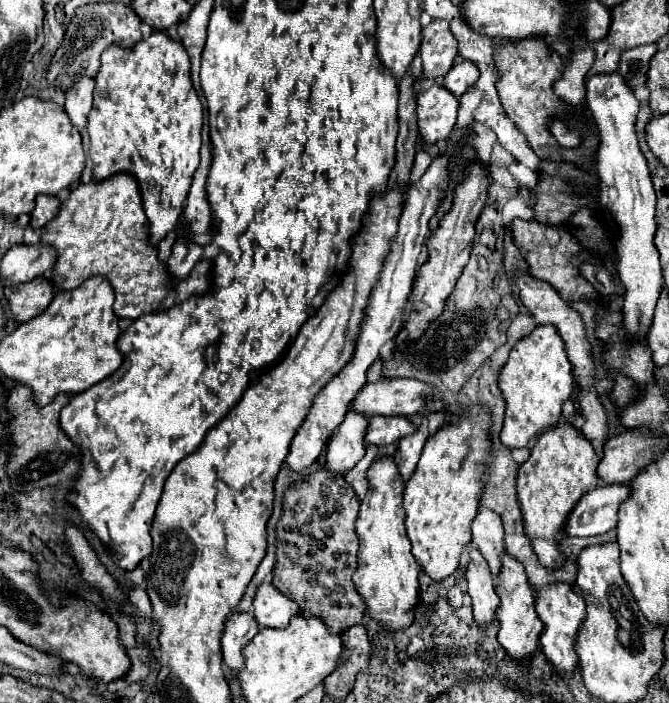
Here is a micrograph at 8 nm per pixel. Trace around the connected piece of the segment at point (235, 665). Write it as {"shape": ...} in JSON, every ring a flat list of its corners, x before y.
{"shape":[[233,613,229,615,223,631,223,663,231,671,243,669,243,647,255,637,259,631,257,621,251,613]]}

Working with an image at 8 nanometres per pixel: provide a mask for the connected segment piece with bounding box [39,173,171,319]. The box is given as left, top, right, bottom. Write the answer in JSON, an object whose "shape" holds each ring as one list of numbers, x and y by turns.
{"shape":[[119,173,101,183,95,181,87,185,79,183,75,189,71,189,69,199,61,203,57,217,39,231,39,241,51,245,57,251,57,261,53,265,49,281,53,283,53,287,69,291,79,287,91,275,103,275,113,287,115,293,113,309,119,319,139,319,141,315,153,313,161,305,161,301,169,295,171,289,167,281,171,281,171,277,167,269,157,261,157,249,149,243,147,233,149,233,149,221,143,213,139,185,131,175]]}

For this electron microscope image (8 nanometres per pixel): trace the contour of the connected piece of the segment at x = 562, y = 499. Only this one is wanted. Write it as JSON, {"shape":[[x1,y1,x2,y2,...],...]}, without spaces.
{"shape":[[561,423,549,427,543,435,537,435,529,459,517,471,517,499,523,509,525,533,531,539,539,561,547,569,565,563,563,553,557,549,557,535,575,503,589,491,589,487,593,489,597,485,597,465,599,457,583,433,571,423]]}

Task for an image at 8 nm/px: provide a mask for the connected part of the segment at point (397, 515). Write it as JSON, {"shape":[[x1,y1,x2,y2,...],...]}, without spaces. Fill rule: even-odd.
{"shape":[[425,419,417,429,419,431,415,431,415,435,407,435,399,441,399,449,397,449,399,457,395,457,395,461,393,457,383,457,369,467,367,471,369,491,361,501,359,517,355,523,355,531,359,537,359,553,357,553,359,567,353,575,353,583,357,587,357,593,365,601,367,613,383,629,389,631,401,631,403,627,409,627,415,615,415,605,419,601,419,581,417,581,419,565,411,555,411,543,405,533,405,517,401,507,403,489,405,489,403,481,411,479,417,461,421,457,423,445,429,437]]}

